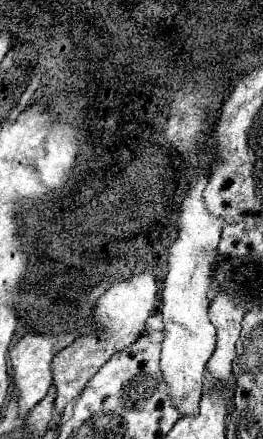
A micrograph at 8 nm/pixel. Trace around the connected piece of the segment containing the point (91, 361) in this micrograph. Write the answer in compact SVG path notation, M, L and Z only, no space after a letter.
M143 272L131 280L117 282L113 284L105 294L99 296L95 304L95 330L91 338L77 338L71 346L61 350L53 362L51 362L51 372L53 372L53 386L57 390L55 398L55 412L57 416L63 416L65 406L75 400L81 390L85 388L87 380L113 356L123 352L129 342L135 342L141 330L145 328L147 318L155 312L157 302L159 302L159 286L157 286L157 276L153 272Z

